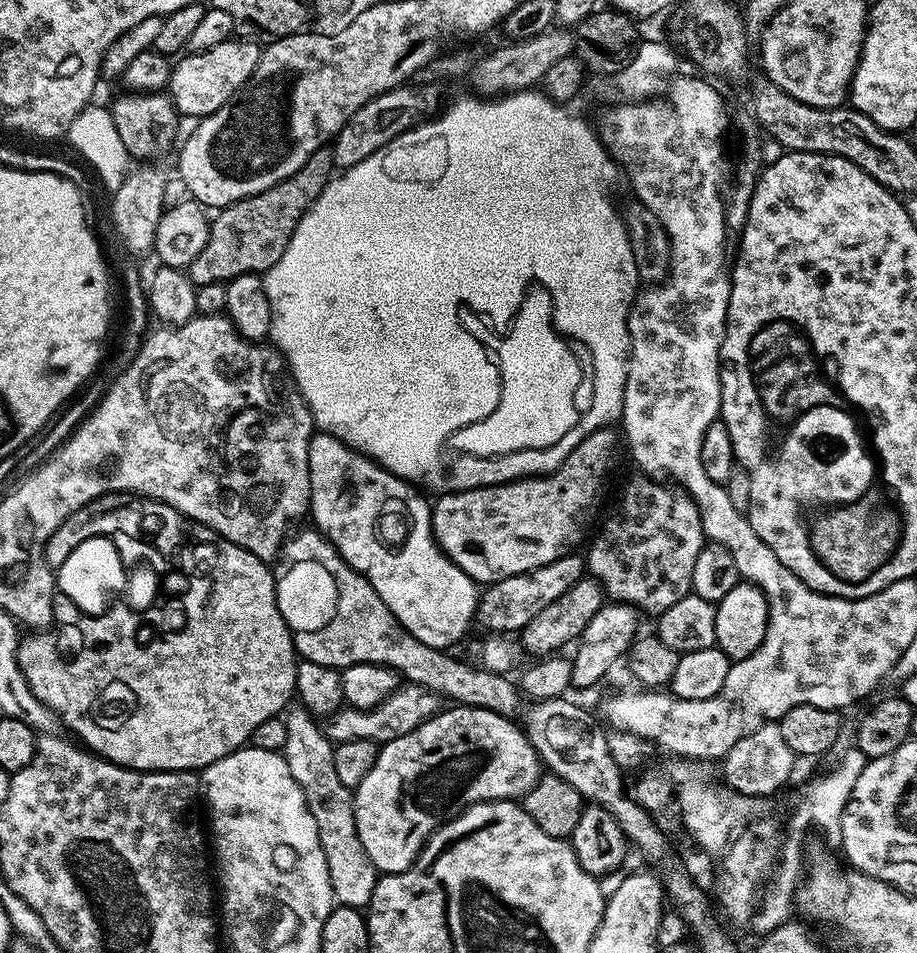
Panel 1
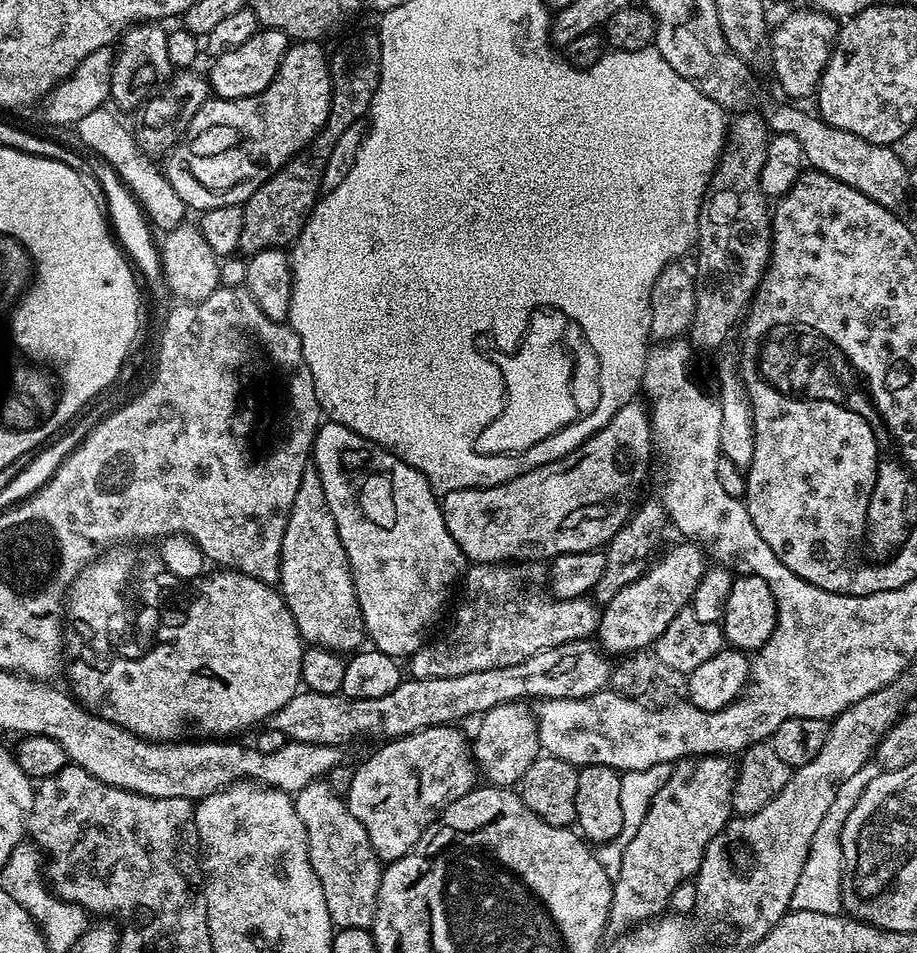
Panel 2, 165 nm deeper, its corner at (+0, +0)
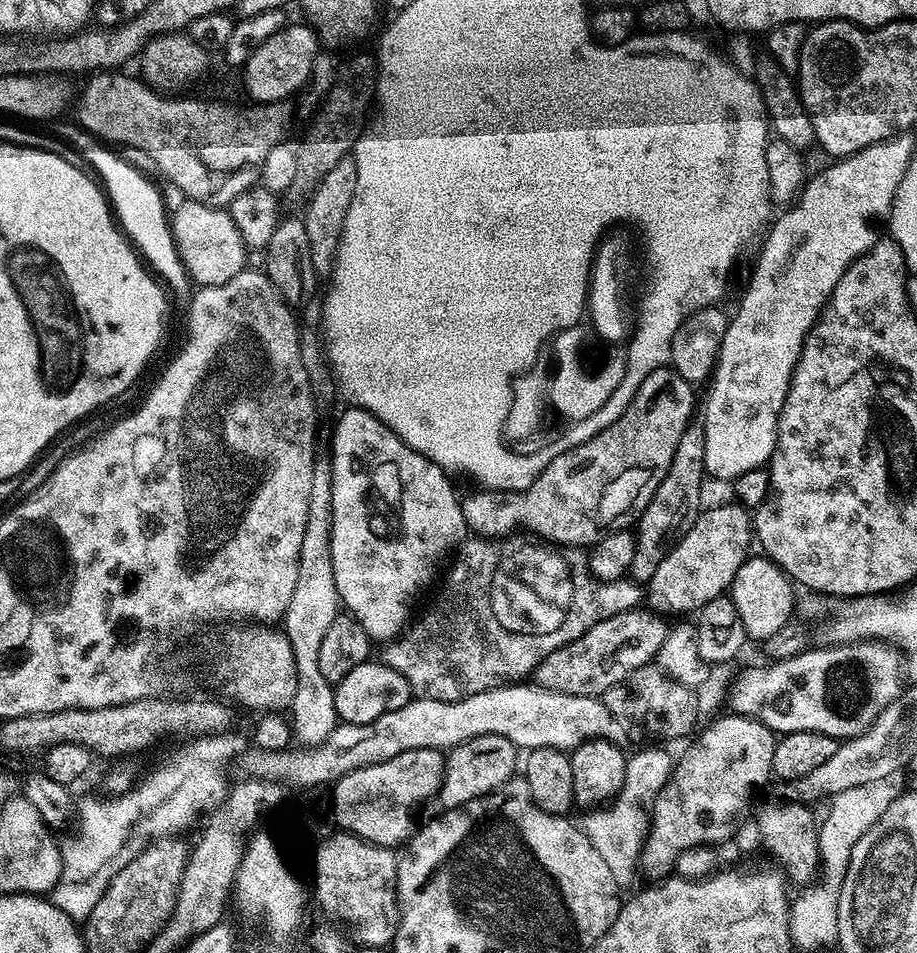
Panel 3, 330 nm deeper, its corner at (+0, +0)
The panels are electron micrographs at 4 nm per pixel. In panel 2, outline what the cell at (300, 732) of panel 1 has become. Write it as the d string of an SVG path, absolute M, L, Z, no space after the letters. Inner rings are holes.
M321 786L316 796L312 790L305 790L298 796L298 811L304 829L308 835L308 853L310 862L322 882L322 894L326 894L326 910L330 910L330 918L337 929L372 927L372 915L376 912L376 895L380 889L382 861L370 846L370 838L366 834L362 822L350 814L347 803L337 793Z

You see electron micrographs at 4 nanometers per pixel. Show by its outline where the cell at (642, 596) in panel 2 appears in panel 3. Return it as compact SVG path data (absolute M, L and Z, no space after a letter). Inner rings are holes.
M735 502L720 504L717 508L705 507L692 523L691 530L673 546L672 551L654 570L654 578L646 582L646 604L651 611L657 614L669 614L668 612L692 612L699 613L706 602L725 595L731 589L738 570L750 555L748 547L754 544L754 520L749 509L741 508Z

